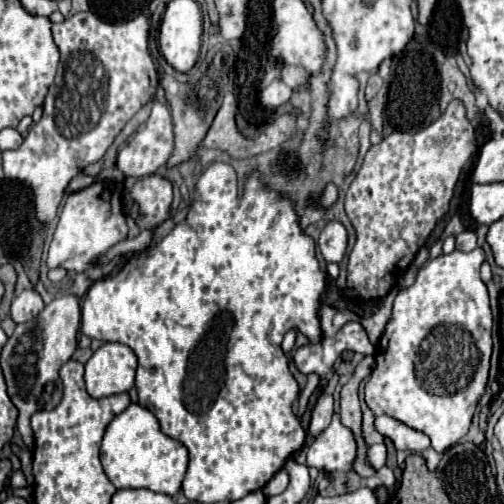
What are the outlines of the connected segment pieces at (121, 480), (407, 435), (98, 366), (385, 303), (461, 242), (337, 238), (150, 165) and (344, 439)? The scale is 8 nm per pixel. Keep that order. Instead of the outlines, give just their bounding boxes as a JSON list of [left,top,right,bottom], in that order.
[[100,403,188,495],[374,415,430,453],[84,343,136,397],[358,285,399,343],[456,231,476,251],[318,229,346,263],[116,103,174,177],[308,413,356,473]]

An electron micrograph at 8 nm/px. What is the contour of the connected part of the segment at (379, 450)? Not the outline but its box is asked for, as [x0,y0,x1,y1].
[368,443,386,471]

